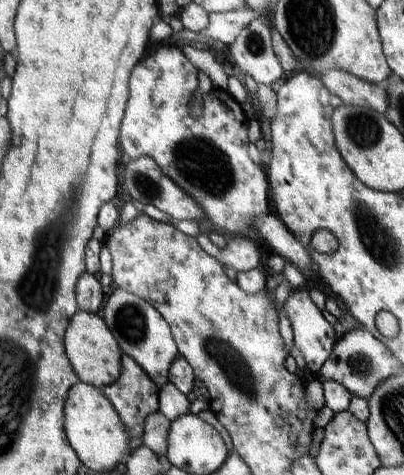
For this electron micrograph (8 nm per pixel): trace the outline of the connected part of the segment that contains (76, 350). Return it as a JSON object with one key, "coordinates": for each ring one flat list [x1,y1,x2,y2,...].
{"coordinates":[[81,309,73,317,64,333,64,346,67,359,71,362,81,382,99,388,112,386,122,374,122,349,111,333,110,327,98,314]]}

